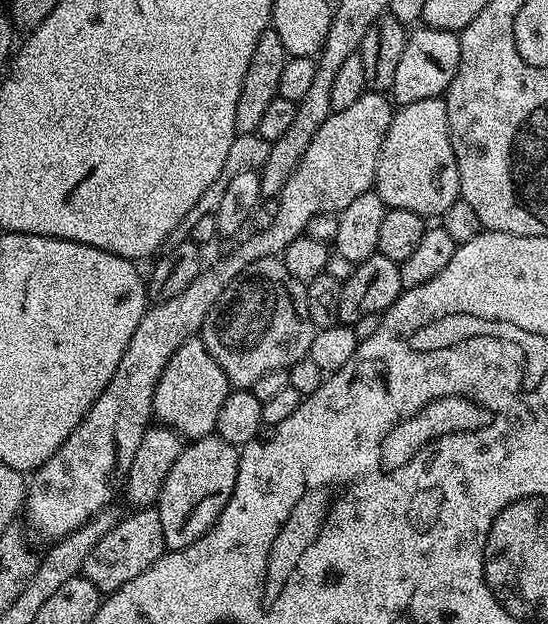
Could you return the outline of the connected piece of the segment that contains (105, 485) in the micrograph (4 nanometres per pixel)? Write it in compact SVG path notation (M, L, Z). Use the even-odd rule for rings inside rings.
M368 90L360 98L356 98L356 102L352 102L352 106L347 106L346 109L339 112L331 112L330 117L324 122L324 126L320 126L320 130L316 130L312 142L308 142L308 150L304 150L304 158L300 158L296 170L292 170L288 182L284 182L281 192L278 193L276 197L277 208L272 218L272 224L267 229L255 231L254 236L248 237L243 244L236 245L227 254L226 260L216 261L211 268L210 265L203 267L202 273L196 278L196 282L192 282L192 286L180 290L180 294L176 294L176 298L159 300L147 307L145 314L140 318L140 326L136 326L136 334L132 334L132 342L128 342L128 350L124 350L124 358L120 358L120 366L116 366L116 374L112 374L112 378L108 382L108 386L104 386L100 398L96 398L96 402L92 402L88 414L84 414L84 418L76 426L76 430L72 430L72 434L68 434L68 438L64 438L60 450L56 450L56 454L52 454L52 458L48 458L48 462L41 464L29 477L24 505L24 520L26 516L27 521L25 520L25 523L35 537L37 537L36 535L43 536L46 542L59 540L67 536L72 530L84 526L84 522L88 522L100 510L111 507L113 500L110 499L113 498L114 491L117 488L119 491L123 487L128 470L132 466L132 454L136 454L137 448L140 447L140 438L144 438L146 429L151 427L154 411L154 387L156 382L160 382L160 374L164 374L164 366L168 366L172 354L176 354L176 350L180 350L180 346L184 346L184 342L195 339L201 333L202 323L212 310L212 306L216 306L220 294L224 294L226 287L249 264L269 256L281 257L283 250L288 246L288 242L292 242L297 236L303 235L308 222L312 222L312 218L329 212L335 214L342 212L344 206L350 205L353 200L360 198L360 194L374 188L374 175L378 169L378 155L395 111L395 105L389 95Z

